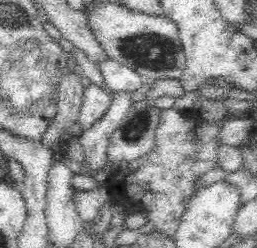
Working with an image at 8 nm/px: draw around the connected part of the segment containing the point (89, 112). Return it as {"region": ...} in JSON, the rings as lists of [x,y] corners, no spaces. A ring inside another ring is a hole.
{"region":[[[91,84],[83,91],[83,101],[76,123],[80,128],[88,130],[106,116],[112,104],[112,96],[98,85]]]}

